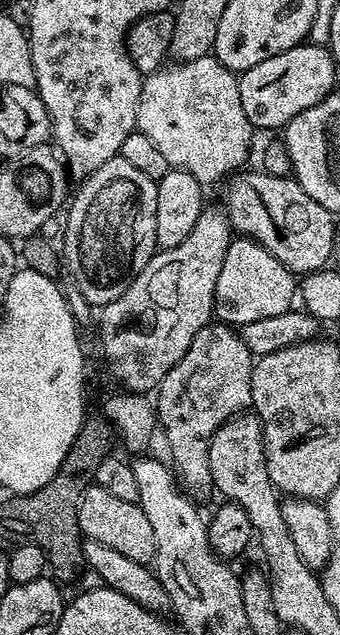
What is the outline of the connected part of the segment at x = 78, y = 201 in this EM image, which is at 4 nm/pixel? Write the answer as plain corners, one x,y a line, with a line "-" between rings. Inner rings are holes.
119,155
112,158
111,161
102,163
102,167
98,167
90,174
89,177
83,178
79,182
80,190
76,193
76,198
67,206
68,222
64,225
64,249
62,245
62,257
66,262
66,269
72,272
75,288
79,289
81,295
87,299
89,305
93,307
103,307
109,305
114,299
118,299
118,295
122,295
122,291
126,291
126,287
130,287
132,280
141,273
146,267
146,263
150,263
152,256
158,252
156,244
156,216
158,215
158,195
156,194
156,182
146,179
146,175
142,175
142,171
137,171
130,163
126,163

